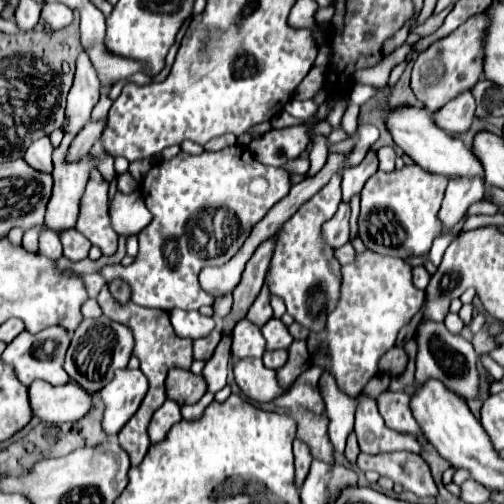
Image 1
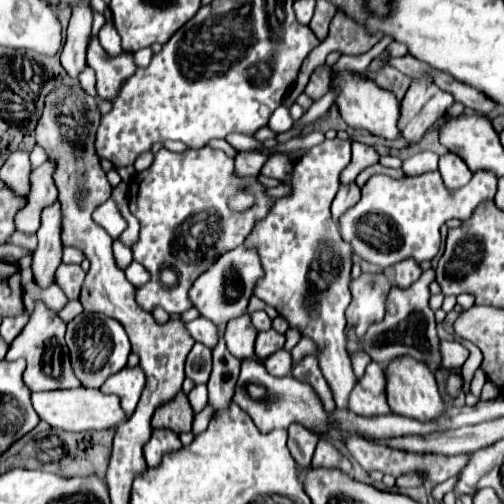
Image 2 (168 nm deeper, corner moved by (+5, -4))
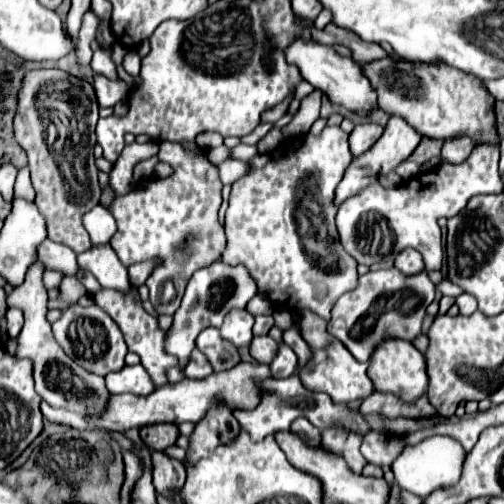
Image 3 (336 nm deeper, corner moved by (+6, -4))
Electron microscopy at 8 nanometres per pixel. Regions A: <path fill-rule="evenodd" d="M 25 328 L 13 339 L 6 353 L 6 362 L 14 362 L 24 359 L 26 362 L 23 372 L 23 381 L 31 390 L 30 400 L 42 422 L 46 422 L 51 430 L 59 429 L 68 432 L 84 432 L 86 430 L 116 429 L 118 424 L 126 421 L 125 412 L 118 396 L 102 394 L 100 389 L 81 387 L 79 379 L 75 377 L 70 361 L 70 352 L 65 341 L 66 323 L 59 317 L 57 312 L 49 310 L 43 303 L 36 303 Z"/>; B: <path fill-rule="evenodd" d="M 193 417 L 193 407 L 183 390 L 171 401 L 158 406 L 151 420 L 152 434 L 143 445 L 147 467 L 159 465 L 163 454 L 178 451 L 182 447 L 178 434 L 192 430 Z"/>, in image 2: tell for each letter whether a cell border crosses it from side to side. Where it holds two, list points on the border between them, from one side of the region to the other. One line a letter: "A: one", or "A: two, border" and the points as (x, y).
A: two, border (80, 387), (38, 390), (32, 393)
B: two, border (152, 429), (169, 428), (177, 434)

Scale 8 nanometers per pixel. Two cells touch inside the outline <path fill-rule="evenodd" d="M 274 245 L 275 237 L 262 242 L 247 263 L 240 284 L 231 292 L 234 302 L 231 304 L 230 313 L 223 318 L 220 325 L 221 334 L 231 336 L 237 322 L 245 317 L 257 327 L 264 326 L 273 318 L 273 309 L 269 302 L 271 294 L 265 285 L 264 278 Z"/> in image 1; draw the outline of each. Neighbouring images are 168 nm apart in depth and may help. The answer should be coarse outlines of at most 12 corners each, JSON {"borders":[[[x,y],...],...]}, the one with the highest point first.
{"borders":[[[275,237],[262,242],[247,263],[234,302],[220,325],[231,336],[265,285]],[[267,285],[258,293],[246,319],[264,326],[273,318]]]}

